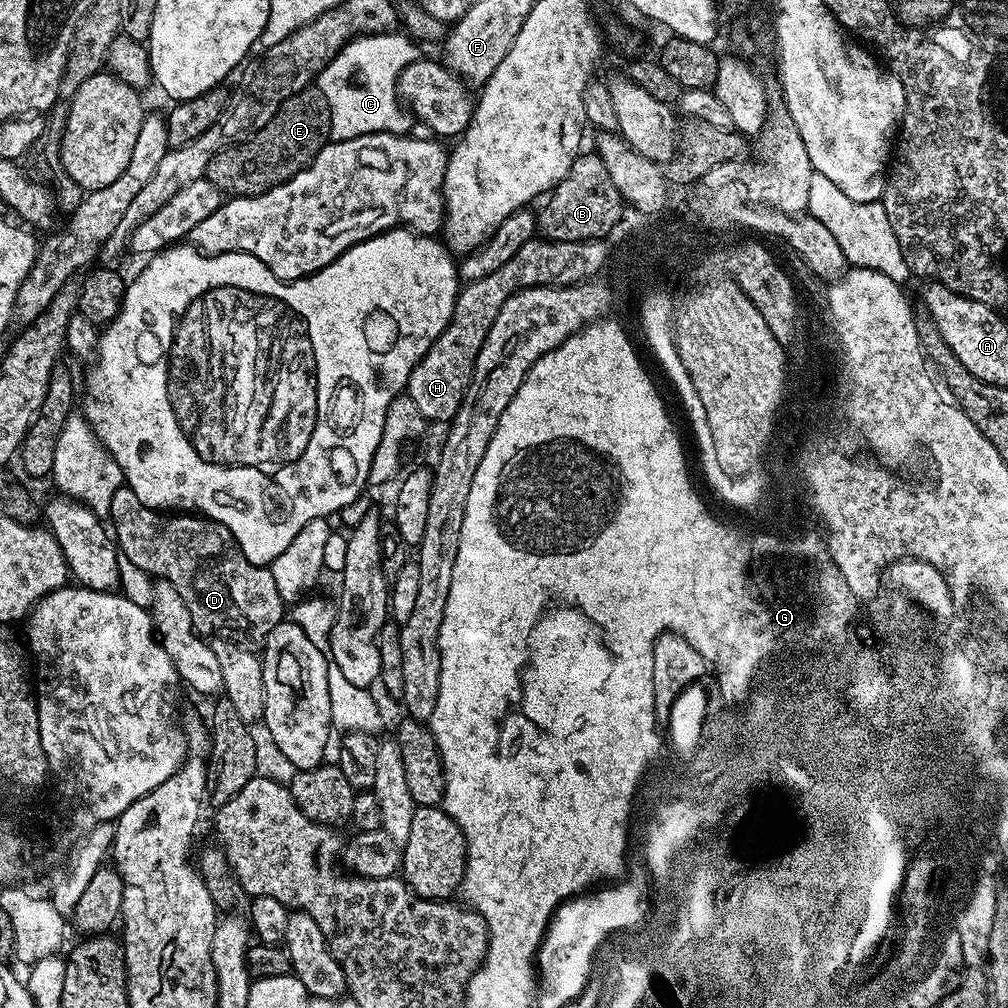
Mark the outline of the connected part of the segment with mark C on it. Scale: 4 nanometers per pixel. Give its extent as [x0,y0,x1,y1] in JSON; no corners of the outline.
[318,30,422,140]

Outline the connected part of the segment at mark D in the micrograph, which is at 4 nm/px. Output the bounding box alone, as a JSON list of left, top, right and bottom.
[110,486,286,638]

